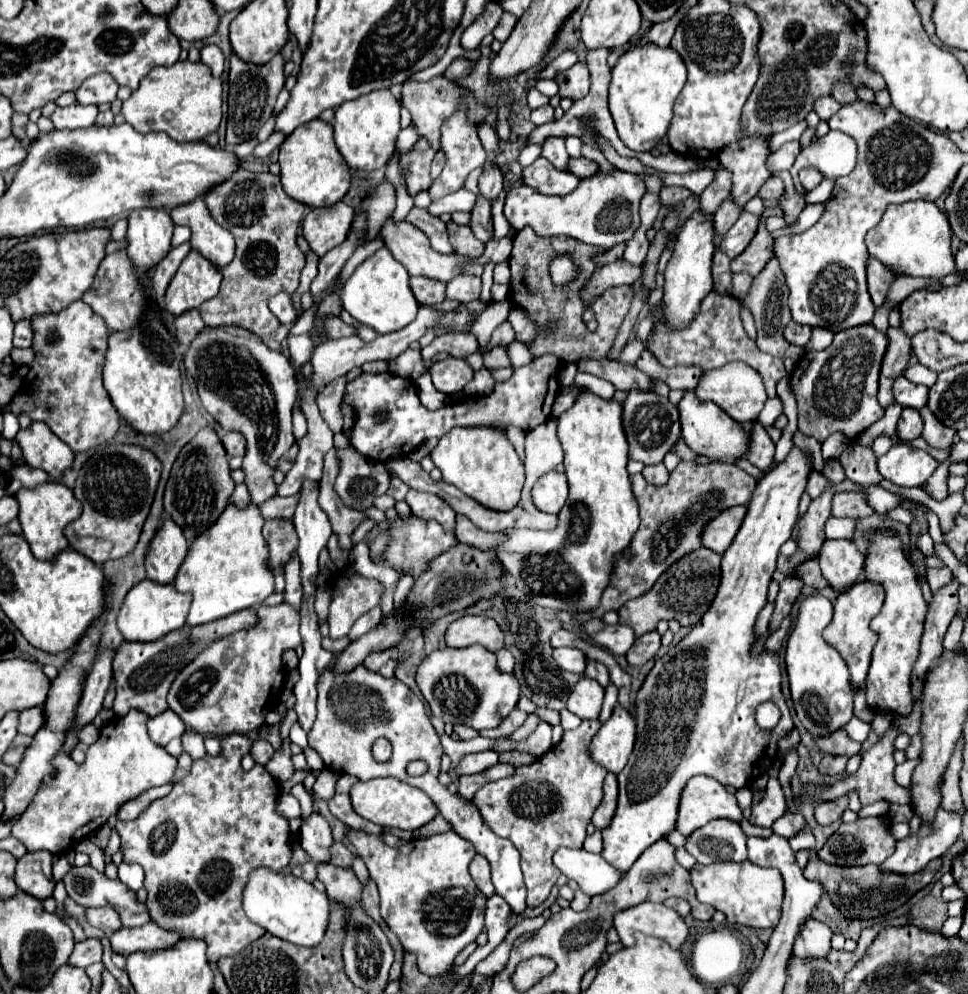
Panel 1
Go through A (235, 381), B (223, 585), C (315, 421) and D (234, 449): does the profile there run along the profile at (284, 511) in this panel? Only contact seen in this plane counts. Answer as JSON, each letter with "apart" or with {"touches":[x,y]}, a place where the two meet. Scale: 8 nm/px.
{"A":{"touches":[267,499]},"B":{"touches":[260,513]},"C":{"touches":[286,496]},"D":"apart"}

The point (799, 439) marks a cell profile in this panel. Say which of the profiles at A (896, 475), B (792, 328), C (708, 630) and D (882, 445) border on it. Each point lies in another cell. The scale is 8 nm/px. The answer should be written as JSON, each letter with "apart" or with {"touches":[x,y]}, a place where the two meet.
{"A":"apart","B":"apart","C":{"touches":[806,453]},"D":"apart"}

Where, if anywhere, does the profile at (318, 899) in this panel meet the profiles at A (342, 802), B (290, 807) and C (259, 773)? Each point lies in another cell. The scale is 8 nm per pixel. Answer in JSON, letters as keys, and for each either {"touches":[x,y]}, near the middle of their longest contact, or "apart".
{"A":"apart","B":"apart","C":{"touches":[242,896]}}

